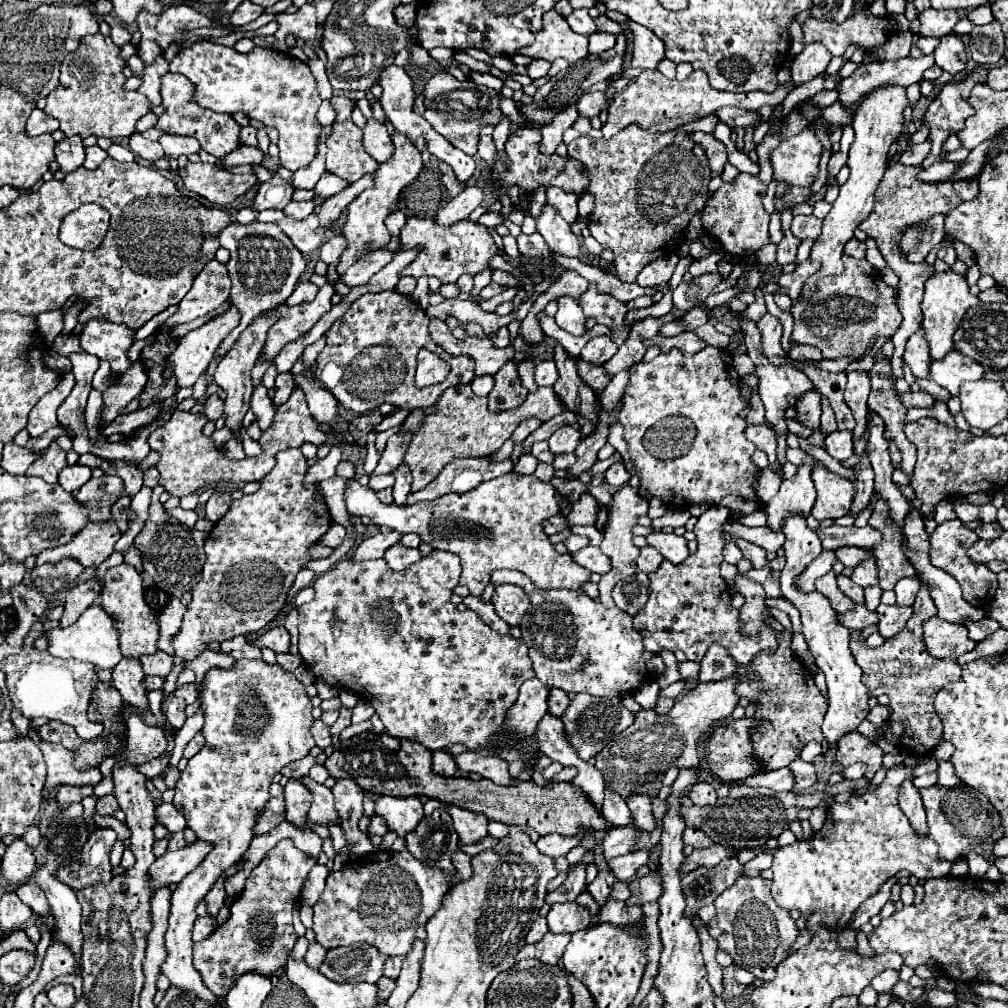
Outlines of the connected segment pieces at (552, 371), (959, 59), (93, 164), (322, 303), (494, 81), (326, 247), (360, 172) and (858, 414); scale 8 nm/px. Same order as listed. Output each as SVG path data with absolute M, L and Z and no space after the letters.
M542 360L540 364L536 364L536 372L534 372L536 386L554 386L556 380L558 380L558 372L554 360Z
M948 34L948 36L942 36L940 38L940 46L934 50L934 56L936 56L936 64L944 70L944 72L950 72L952 76L962 72L966 68L966 62L968 62L968 54L964 50L964 44L958 36L954 34Z
M100 146L86 148L86 162L84 162L84 166L86 166L88 170L94 170L94 168L98 168L98 166L102 164L104 158L108 158L108 154L106 154L106 150L102 150Z
M326 284L318 290L316 298L310 304L278 306L280 320L276 322L276 326L272 326L268 330L264 354L268 358L274 358L282 350L282 346L286 346L288 342L294 342L294 338L300 338L302 334L306 334L306 330L310 330L326 312L330 312L332 294L334 294L334 286Z
M470 71L470 74L471 80L479 86L486 86L487 88L494 90L501 90L501 88L504 86L504 81L502 79L491 75L490 73L482 74Z
M340 234L340 236L332 236L330 240L326 240L320 248L320 258L326 262L326 264L338 264L340 262L340 256L342 252L346 250L346 238Z
M332 96L330 102L338 116L334 120L334 132L326 140L326 170L348 182L356 182L362 176L372 174L378 162L366 154L362 146L362 130L350 118L354 100L348 100L346 96Z
M850 370L850 372L846 372L846 376L848 376L848 386L844 392L844 400L846 400L846 404L852 410L854 420L856 420L854 438L860 438L868 426L866 400L870 394L870 378L868 378L868 372L864 372L864 370Z

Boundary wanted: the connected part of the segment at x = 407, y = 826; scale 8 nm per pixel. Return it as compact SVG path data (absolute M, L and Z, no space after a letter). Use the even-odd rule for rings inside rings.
M380 796L376 800L376 810L378 816L382 816L388 822L388 828L394 830L400 838L416 830L418 822L424 818L422 812L422 802L420 798L390 798L390 796Z

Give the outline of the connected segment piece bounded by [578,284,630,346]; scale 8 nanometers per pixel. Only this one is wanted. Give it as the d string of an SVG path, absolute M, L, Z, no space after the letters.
M590 284L588 290L580 296L580 306L586 316L592 316L596 324L604 324L612 330L612 340L622 346L630 334L630 324L624 322L626 318L626 302L616 300L610 294L602 294L596 284Z

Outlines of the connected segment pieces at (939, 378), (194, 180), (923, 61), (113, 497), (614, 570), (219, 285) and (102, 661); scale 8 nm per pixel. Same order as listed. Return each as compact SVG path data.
M952 350L942 360L930 360L930 380L940 384L952 396L958 396L958 386L966 380L980 380L986 368L976 364L972 358L966 358Z
M188 162L186 176L182 178L184 188L206 198L214 206L228 206L240 194L248 192L254 186L252 174L232 174L228 170L220 170L216 164L204 162Z
M920 56L920 58L900 58L892 62L868 62L860 64L852 76L844 78L840 84L838 100L844 104L856 104L864 98L870 90L878 86L910 86L922 80L924 70L934 66L934 56Z
M114 476L90 478L74 500L88 508L88 522L106 522L110 520L112 504L122 496L122 480Z
M630 484L622 486L622 490L618 490L618 492L614 494L614 504L610 506L610 522L608 522L608 526L606 526L604 534L602 534L604 538L602 538L602 544L600 544L600 550L610 558L610 564L612 564L610 572L604 574L604 576L600 578L600 582L598 582L600 603L602 606L606 606L606 608L615 606L611 596L614 584L634 574L632 562L638 558L640 550L632 544L632 526L636 524L638 516L642 516L642 514L646 514L646 512L648 512L648 500L640 498L640 496L638 496L638 490L634 490Z
M208 262L208 266L194 280L192 290L182 298L174 316L170 316L162 328L170 328L176 324L192 322L198 316L204 316L224 304L230 296L230 278L224 264Z
M100 604L90 606L72 626L68 628L52 628L44 630L40 624L34 624L34 630L38 630L46 642L48 642L48 652L58 658L74 658L80 662L90 662L100 668L114 668L122 654L118 648L118 632L114 630L114 620L100 608Z

